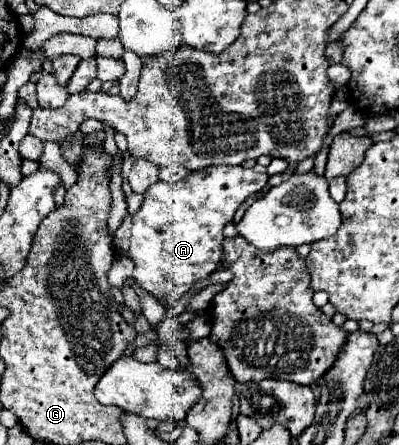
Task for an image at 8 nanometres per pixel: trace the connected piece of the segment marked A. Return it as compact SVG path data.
M242 165L212 166L203 171L193 171L185 179L175 183L155 183L145 193L141 209L133 215L131 227L131 247L129 257L135 263L133 277L135 281L161 301L175 301L191 289L195 279L207 277L221 263L221 241L223 227L233 219L237 207L255 191L261 191L267 185L269 175L245 169Z

